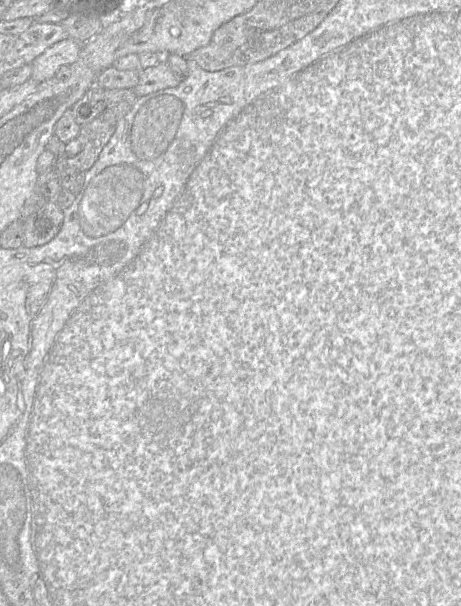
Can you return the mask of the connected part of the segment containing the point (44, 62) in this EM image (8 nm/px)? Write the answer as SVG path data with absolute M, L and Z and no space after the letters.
M71 38L50 46L31 63L31 79L38 83L52 81L61 66L72 65L77 61L81 48L82 45Z

